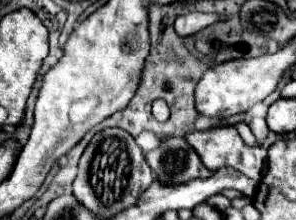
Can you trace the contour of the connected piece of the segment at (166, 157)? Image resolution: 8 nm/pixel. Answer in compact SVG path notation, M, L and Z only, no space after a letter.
M181 137L165 139L155 151L145 153L153 173L167 183L185 183L195 177L209 177L211 171L201 163L193 147Z

